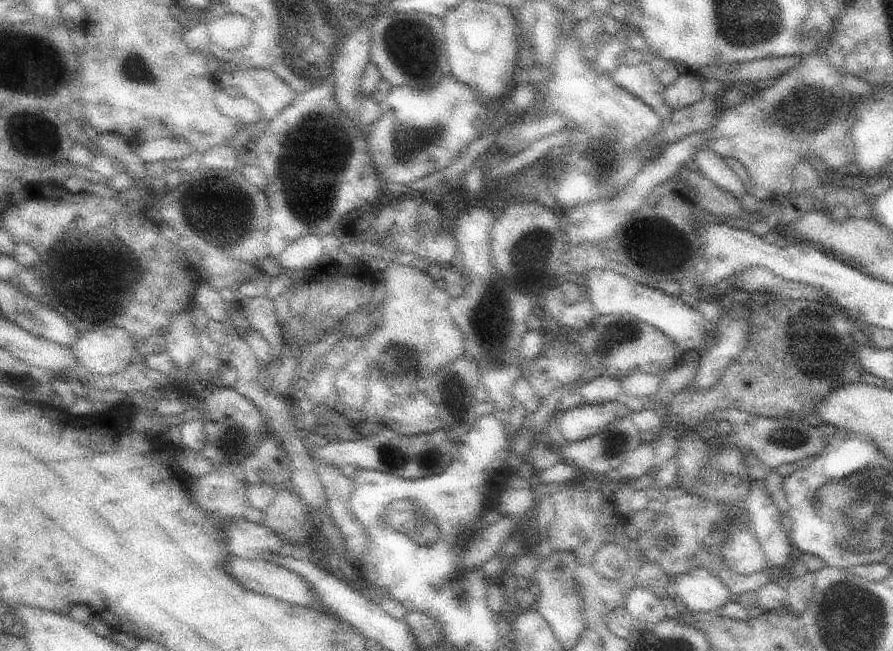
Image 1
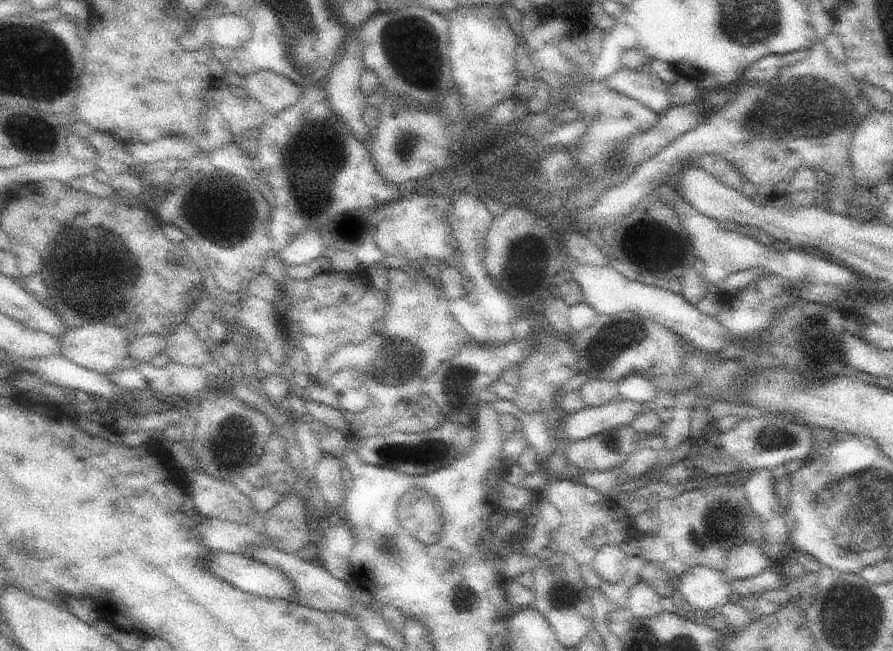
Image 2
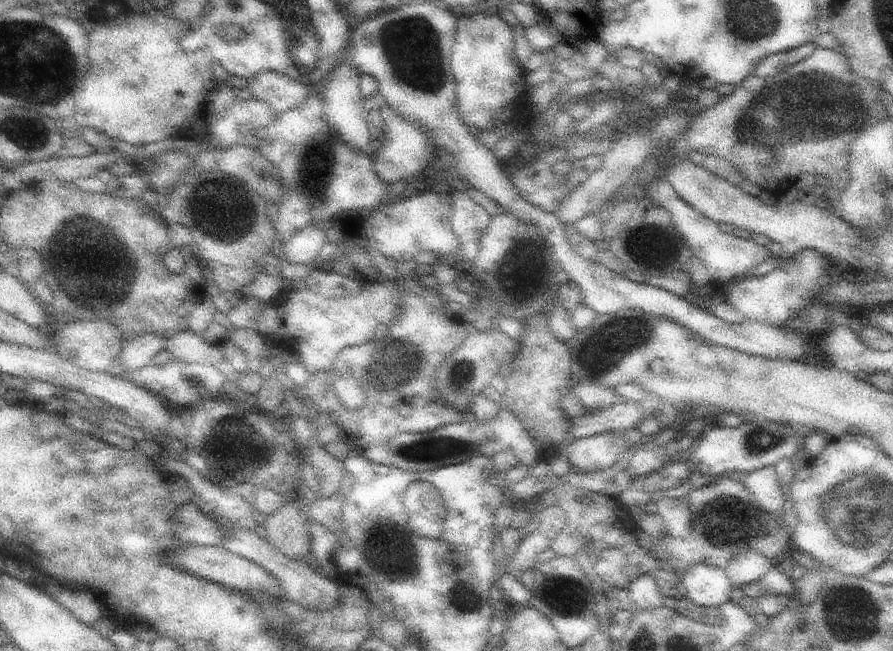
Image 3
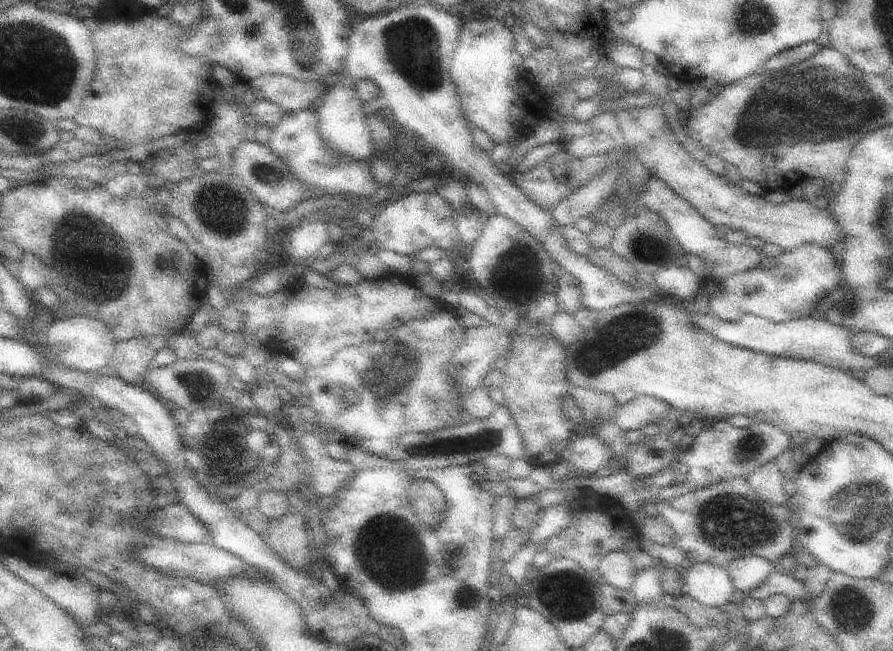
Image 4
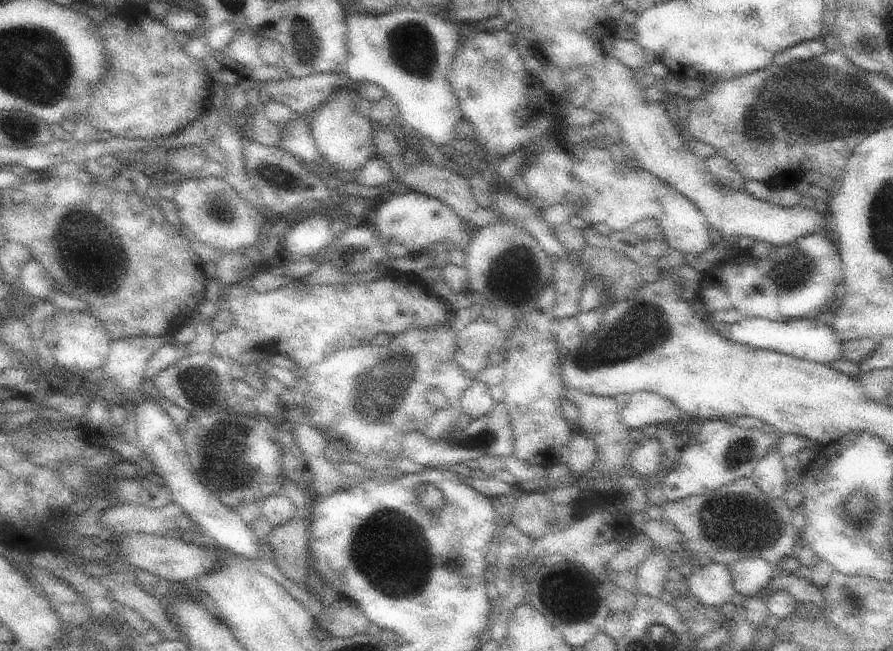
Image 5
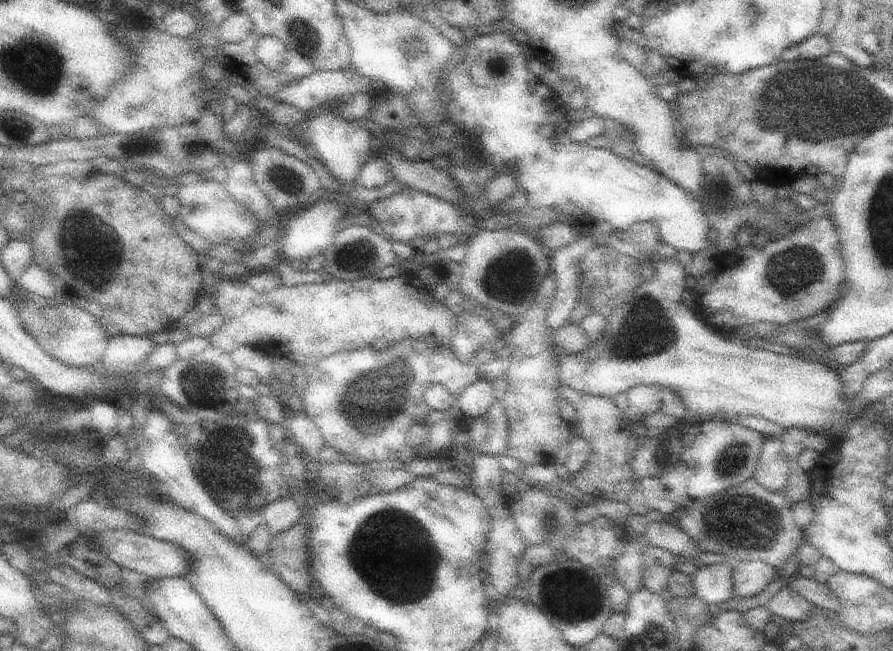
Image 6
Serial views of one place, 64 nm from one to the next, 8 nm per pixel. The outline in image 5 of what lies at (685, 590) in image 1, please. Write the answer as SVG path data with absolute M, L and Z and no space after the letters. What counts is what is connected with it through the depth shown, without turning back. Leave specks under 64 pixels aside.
M691 564L693 572L687 576L687 584L693 596L697 596L703 604L711 608L729 608L731 596L737 592L733 586L733 578L729 572L729 566L725 564L709 564L699 566Z

